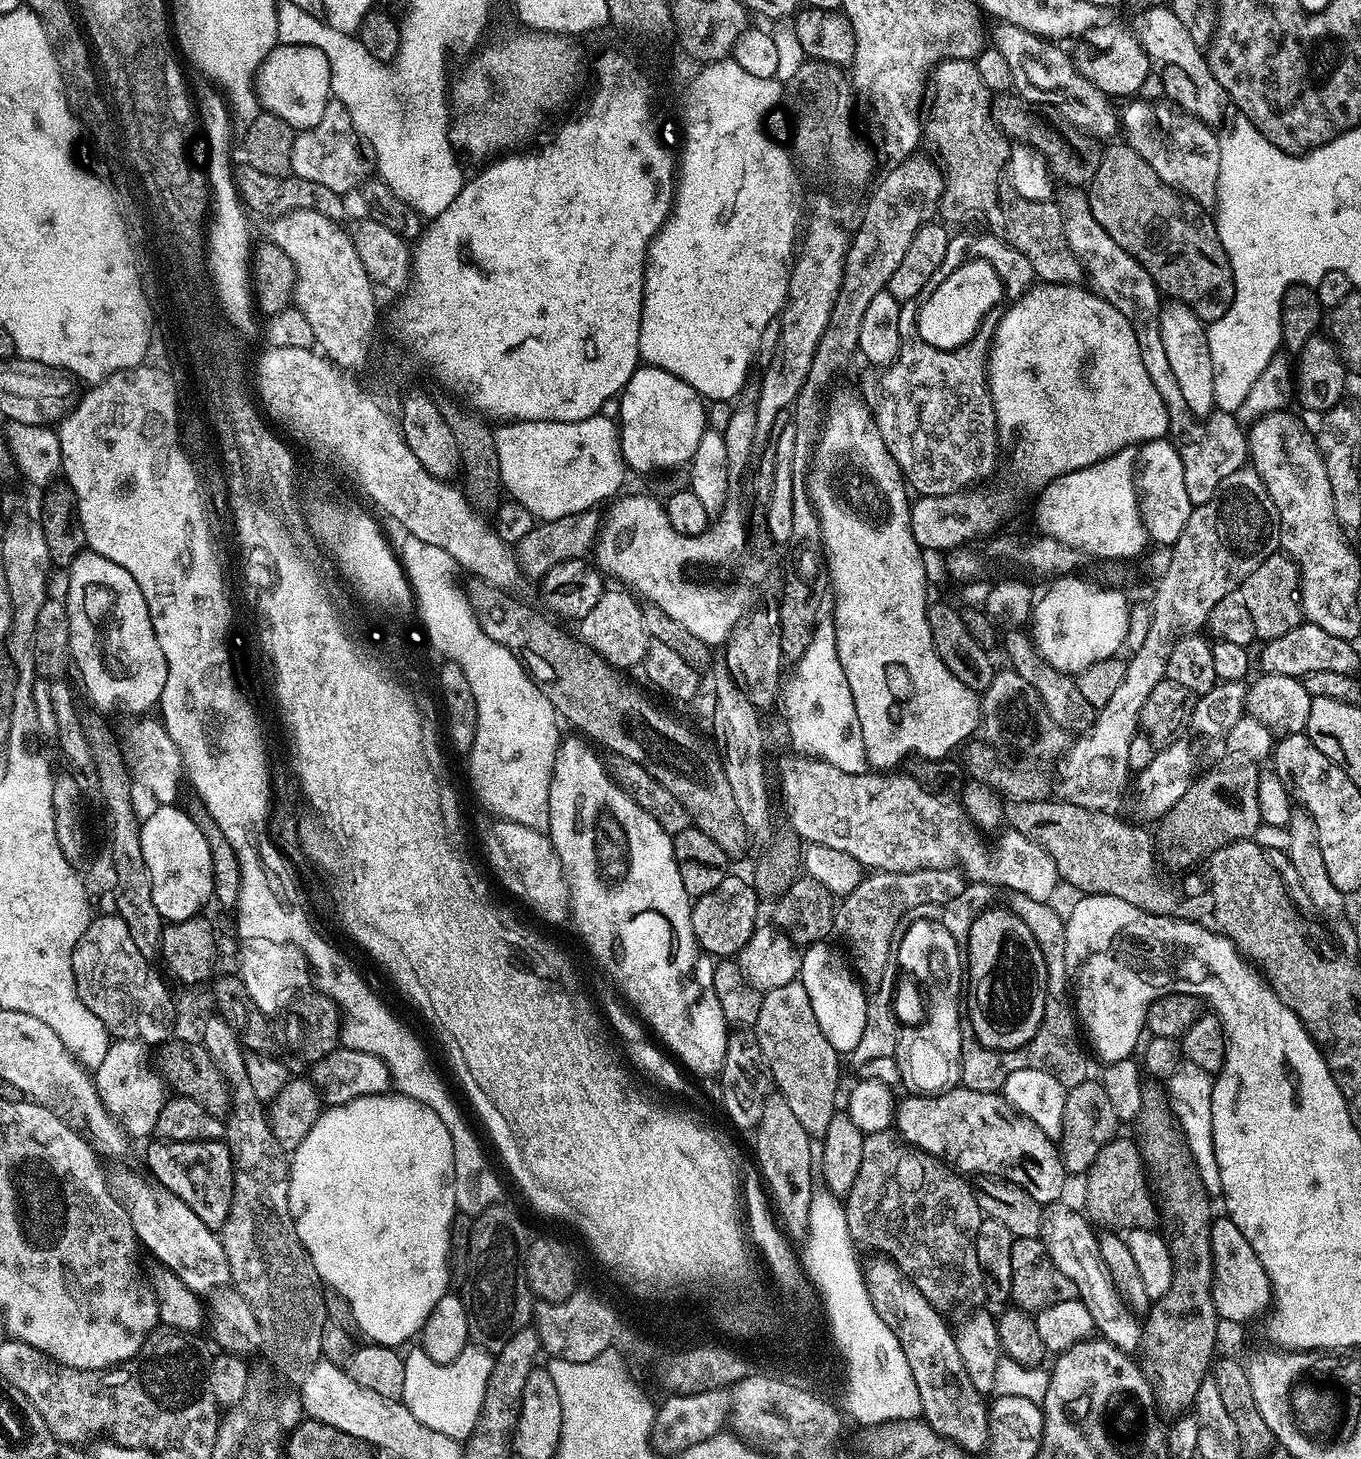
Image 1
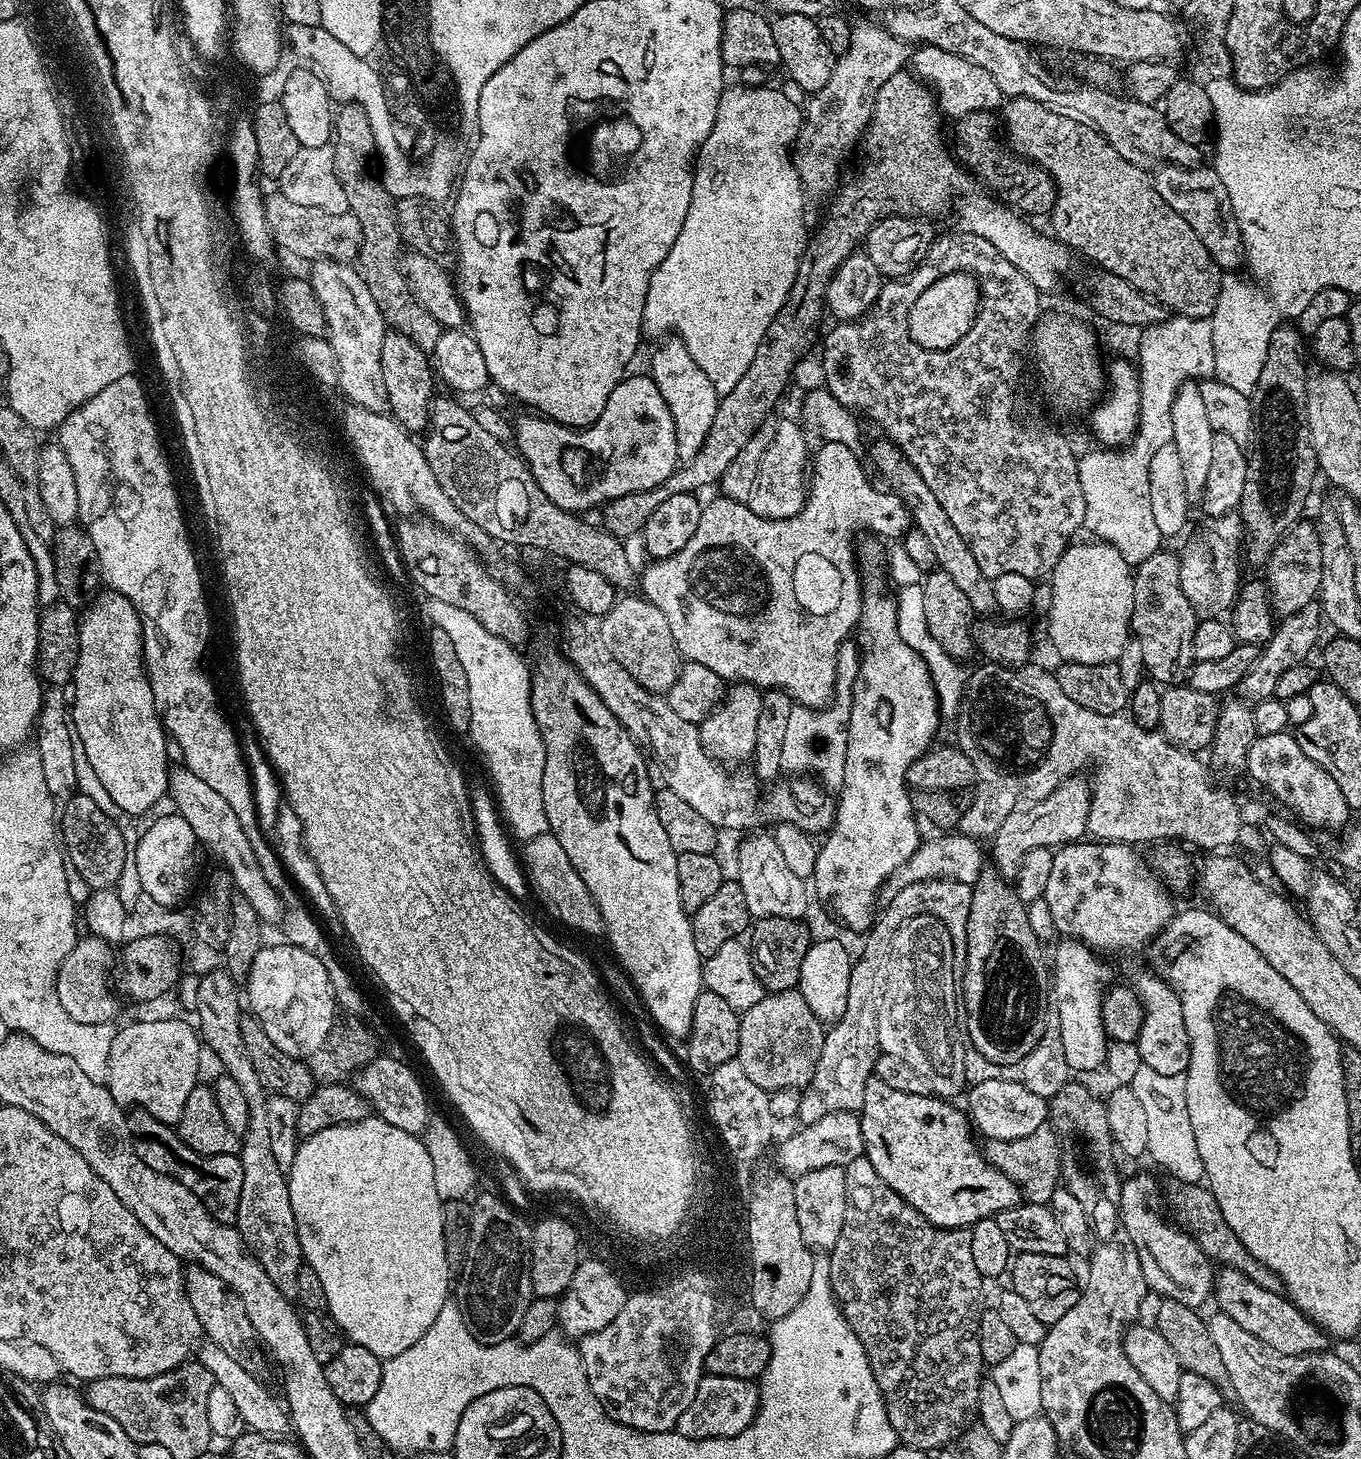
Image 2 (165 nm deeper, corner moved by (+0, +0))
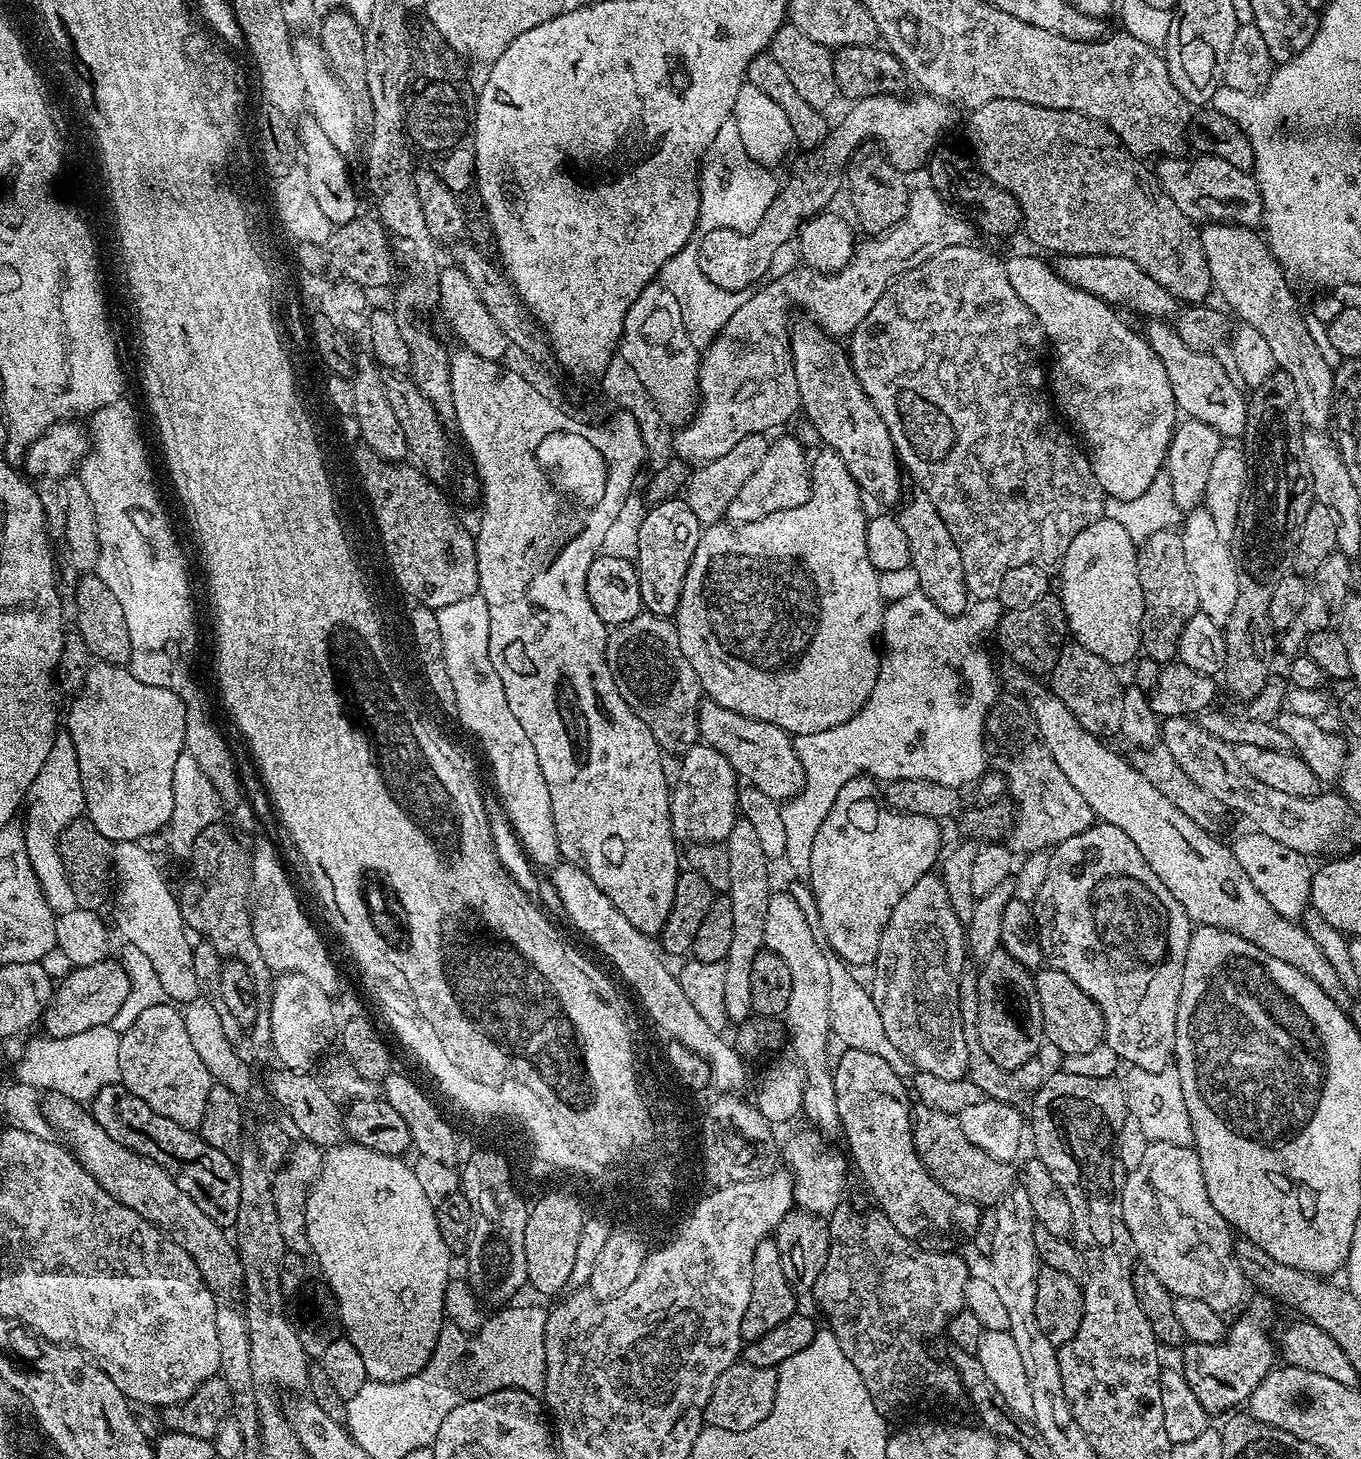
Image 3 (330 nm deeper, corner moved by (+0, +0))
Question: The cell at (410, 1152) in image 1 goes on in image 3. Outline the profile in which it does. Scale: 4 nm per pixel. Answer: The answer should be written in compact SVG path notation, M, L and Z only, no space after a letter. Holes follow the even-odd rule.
M341 1142L335 1147L329 1147L323 1153L320 1165L326 1171L320 1177L320 1185L312 1192L312 1200L305 1206L305 1233L312 1236L314 1251L319 1253L318 1272L324 1275L330 1291L336 1295L335 1307L338 1309L338 1319L346 1333L346 1339L362 1354L362 1362L366 1362L366 1374L369 1380L377 1380L383 1384L392 1384L396 1380L405 1380L414 1374L418 1374L426 1366L428 1359L432 1357L432 1351L440 1337L440 1329L446 1323L444 1310L444 1295L450 1281L446 1258L447 1248L442 1242L442 1234L438 1230L436 1221L436 1209L433 1201L426 1198L421 1183L416 1177L415 1167L407 1164L407 1159L390 1154L382 1154L376 1148L367 1148L364 1144L355 1142Z

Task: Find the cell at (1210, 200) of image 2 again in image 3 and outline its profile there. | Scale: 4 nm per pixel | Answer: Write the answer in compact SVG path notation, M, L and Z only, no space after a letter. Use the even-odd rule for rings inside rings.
M1217 223L1200 228L1200 241L1210 266L1213 289L1218 296L1220 292L1221 298L1241 316L1239 319L1243 323L1252 325L1258 334L1262 334L1262 338L1266 338L1268 355L1275 367L1288 372L1294 388L1298 390L1298 406L1304 415L1305 425L1312 430L1327 429L1334 412L1338 376L1332 373L1327 358L1320 353L1308 329L1306 316L1304 321L1300 313L1300 304L1288 285L1289 277L1285 269L1280 267L1267 239L1259 231L1242 224Z

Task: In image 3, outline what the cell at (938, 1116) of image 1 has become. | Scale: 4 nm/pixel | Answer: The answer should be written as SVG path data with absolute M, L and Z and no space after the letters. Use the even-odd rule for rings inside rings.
M845 1047L840 1057L835 1057L831 1069L836 1095L836 1111L838 1120L844 1126L844 1136L848 1139L848 1150L851 1163L860 1171L862 1179L868 1183L872 1196L877 1200L879 1211L887 1216L890 1223L906 1238L927 1252L955 1252L961 1246L973 1239L976 1227L980 1225L982 1208L979 1204L971 1204L969 1200L948 1192L941 1184L933 1180L926 1166L916 1153L916 1142L912 1139L913 1105L908 1105L910 1088L905 1077L893 1070L885 1058L866 1050Z

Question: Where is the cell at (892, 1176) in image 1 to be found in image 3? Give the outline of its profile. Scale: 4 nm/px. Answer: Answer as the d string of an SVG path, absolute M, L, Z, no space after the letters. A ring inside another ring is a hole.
M841 1202L830 1215L827 1221L828 1225L828 1257L826 1258L826 1266L822 1270L822 1274L818 1274L818 1282L812 1287L811 1295L816 1296L816 1304L832 1319L830 1331L836 1335L838 1342L842 1346L842 1350L846 1354L846 1358L850 1358L850 1362L854 1362L854 1370L858 1370L858 1374L862 1378L862 1382L866 1386L866 1390L872 1395L874 1406L878 1410L878 1414L882 1414L884 1419L892 1422L895 1416L900 1416L903 1412L908 1412L911 1408L916 1408L919 1404L932 1404L935 1400L956 1400L962 1396L962 1387L960 1379L957 1376L956 1369L947 1364L939 1364L930 1353L924 1352L924 1343L932 1340L936 1335L943 1333L947 1329L950 1321L958 1315L958 1313L966 1308L964 1303L964 1295L970 1279L968 1273L968 1264L960 1257L959 1251L955 1252L927 1252L925 1248L919 1248L910 1238L906 1238L897 1230L892 1223L889 1222L887 1216L879 1210L873 1212L855 1212L847 1202Z

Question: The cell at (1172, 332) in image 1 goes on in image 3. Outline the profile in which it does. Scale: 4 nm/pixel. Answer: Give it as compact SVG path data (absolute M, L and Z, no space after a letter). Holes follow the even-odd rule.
M1198 507L1183 517L1180 530L1182 548L1185 551L1186 562L1189 563L1190 572L1194 575L1194 588L1198 593L1199 611L1207 614L1212 621L1222 624L1234 608L1237 598L1237 572L1235 555L1231 547L1225 545L1224 538L1215 529L1212 518L1205 507Z

